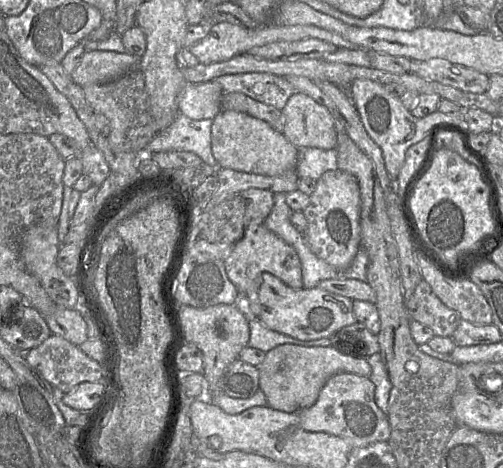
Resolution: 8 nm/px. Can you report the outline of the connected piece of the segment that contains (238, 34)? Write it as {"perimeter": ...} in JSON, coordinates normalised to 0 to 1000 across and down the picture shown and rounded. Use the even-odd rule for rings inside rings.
{"perimeter":[[[425,45],[417,56],[419,60],[414,75],[376,100],[378,111],[382,111],[394,124],[396,132],[404,137],[455,128],[475,115],[493,113],[499,103],[509,98],[521,98],[553,88],[592,88],[608,81],[632,81],[656,90],[672,103],[718,105],[710,96],[684,83],[678,75],[624,53],[553,56],[543,51],[523,51],[497,60],[453,45]]]}

